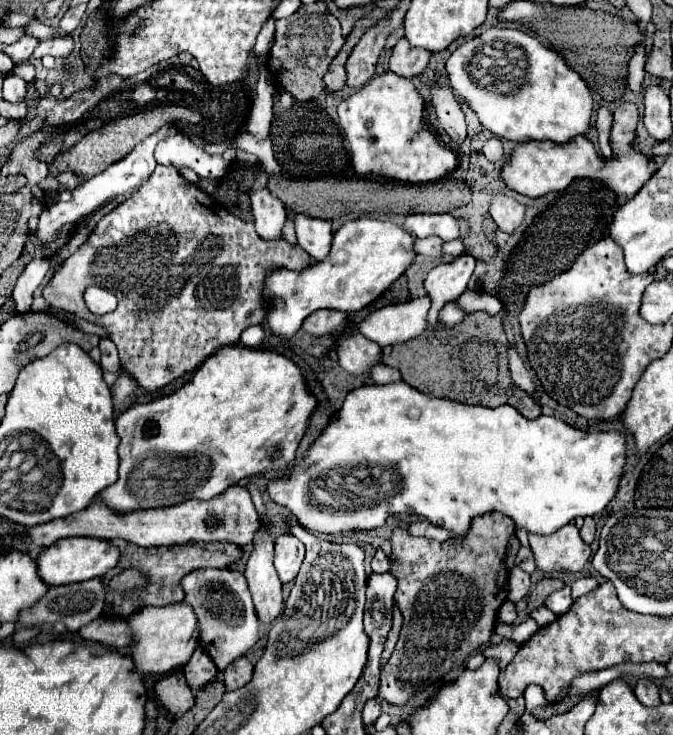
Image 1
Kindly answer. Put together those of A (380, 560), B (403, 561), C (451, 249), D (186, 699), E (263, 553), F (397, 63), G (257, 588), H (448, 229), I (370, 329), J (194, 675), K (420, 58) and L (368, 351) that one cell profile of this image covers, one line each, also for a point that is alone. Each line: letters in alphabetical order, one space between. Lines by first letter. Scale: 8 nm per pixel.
A
B
C
D
E G
F K
H
I
J
L

